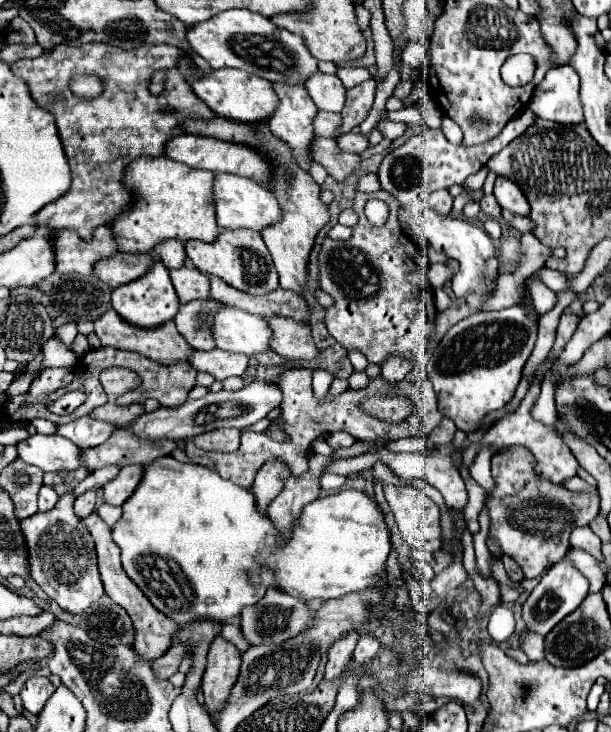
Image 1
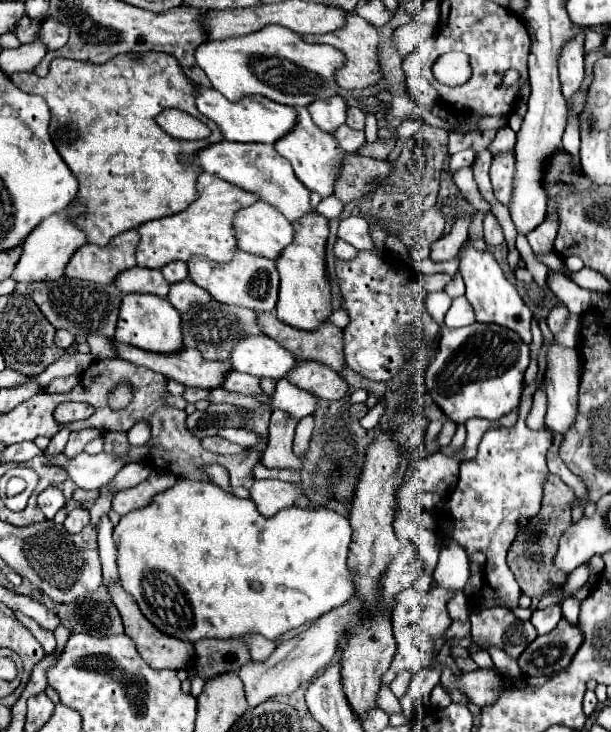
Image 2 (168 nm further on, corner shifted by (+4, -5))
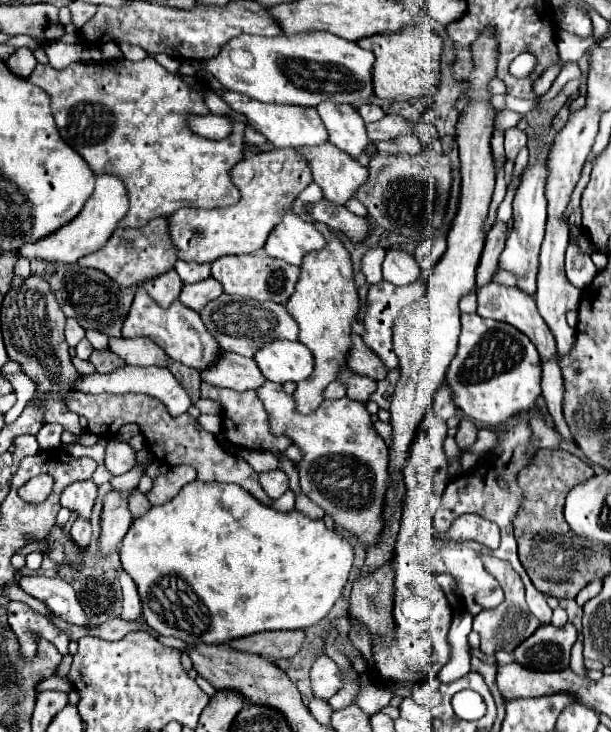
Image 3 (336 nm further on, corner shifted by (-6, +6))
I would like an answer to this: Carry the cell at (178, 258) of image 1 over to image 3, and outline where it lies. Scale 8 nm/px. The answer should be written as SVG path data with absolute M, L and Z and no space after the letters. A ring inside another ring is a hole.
M178 260L176 272L184 284L196 284L200 280L210 278L210 266L208 264L186 264L186 262Z

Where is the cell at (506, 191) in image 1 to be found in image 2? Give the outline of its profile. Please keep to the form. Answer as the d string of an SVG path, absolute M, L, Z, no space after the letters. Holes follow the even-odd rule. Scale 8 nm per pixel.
M510 151L494 155L492 167L490 167L490 179L494 187L494 195L502 205L510 205L512 191L514 191L514 173L516 173L516 159Z

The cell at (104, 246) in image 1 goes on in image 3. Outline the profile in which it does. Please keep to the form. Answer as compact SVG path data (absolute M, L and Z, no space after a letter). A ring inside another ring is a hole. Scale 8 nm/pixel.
M160 216L148 222L148 226L144 228L118 228L114 236L108 240L106 248L102 248L100 252L82 256L78 264L106 272L120 286L140 286L172 270L176 260L178 260L178 250L168 236L168 218Z

